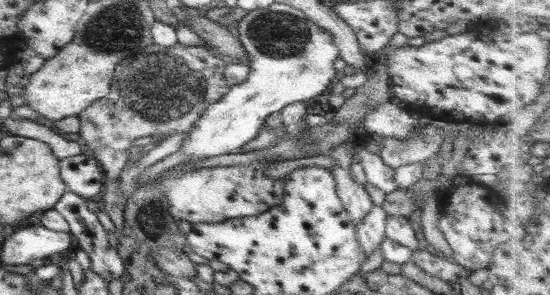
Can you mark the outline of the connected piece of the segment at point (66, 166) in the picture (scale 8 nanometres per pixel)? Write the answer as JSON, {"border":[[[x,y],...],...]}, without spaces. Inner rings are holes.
{"border":[[[87,154],[59,160],[59,176],[66,189],[81,198],[89,199],[101,190],[102,171]]]}

